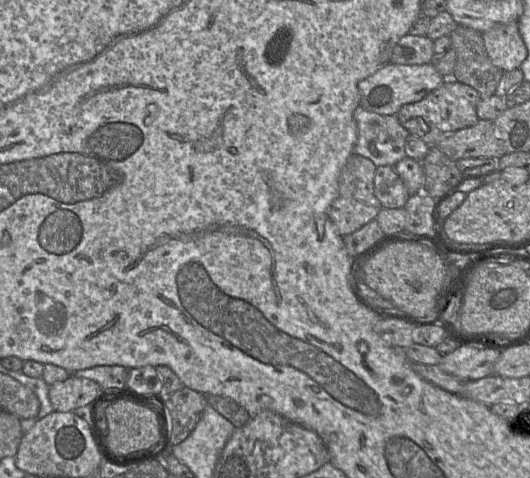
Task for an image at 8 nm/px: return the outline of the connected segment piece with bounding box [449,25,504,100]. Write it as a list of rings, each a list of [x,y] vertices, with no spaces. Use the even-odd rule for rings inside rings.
[[[458,25],[449,36],[456,52],[451,79],[477,90],[482,100],[494,95],[504,71],[491,62],[482,33]]]

